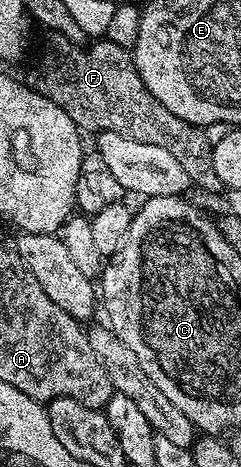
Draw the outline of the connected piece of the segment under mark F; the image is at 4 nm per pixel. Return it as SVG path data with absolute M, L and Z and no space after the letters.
M48 33L43 42L43 58L35 62L35 67L25 75L28 86L32 86L37 92L46 94L57 108L61 108L73 120L73 124L80 131L95 130L94 132L117 132L121 136L129 136L137 142L158 146L175 156L175 159L185 168L191 186L200 186L207 194L224 193L225 188L213 169L212 146L205 137L202 127L189 124L179 116L169 112L169 108L161 104L159 100L145 87L140 74L135 67L135 59L132 51L119 44L108 40L101 42L88 41L86 44L71 42L60 34Z

